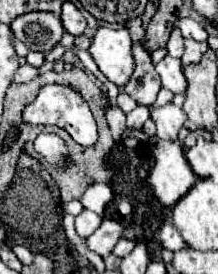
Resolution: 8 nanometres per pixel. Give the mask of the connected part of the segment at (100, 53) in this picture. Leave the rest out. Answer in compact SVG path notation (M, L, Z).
M99 26L95 36L91 38L89 54L103 72L103 76L113 82L117 88L123 88L123 84L131 78L135 62L131 52L131 36L125 28L113 30L107 26Z

